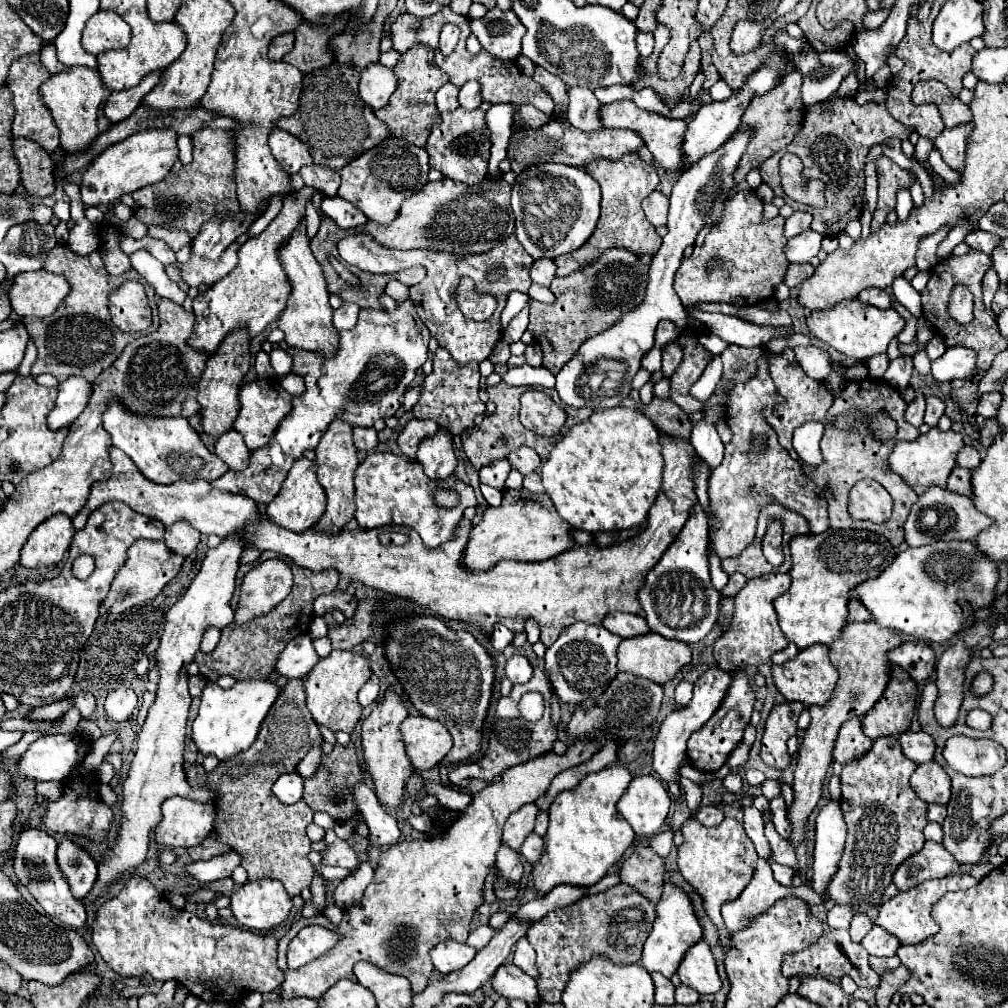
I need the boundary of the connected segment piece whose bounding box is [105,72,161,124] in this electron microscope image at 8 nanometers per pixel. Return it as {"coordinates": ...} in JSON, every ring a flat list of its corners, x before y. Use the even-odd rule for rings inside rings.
{"coordinates":[[153,72,149,76,145,76,135,88,129,90,121,90,121,92,113,92,105,104,105,118,109,118,109,122,121,122,125,120,129,114,135,112,135,108,139,106,141,98,153,90,153,86,159,82,161,72]]}

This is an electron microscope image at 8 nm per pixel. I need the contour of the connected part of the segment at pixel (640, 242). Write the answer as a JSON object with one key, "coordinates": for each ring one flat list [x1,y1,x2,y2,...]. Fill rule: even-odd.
{"coordinates":[[627,154,625,158,621,158,617,162,609,162,609,160,589,162,589,166,585,166,585,170,589,174,593,174,593,178,601,184,601,194,603,194,601,218,597,222,593,236,581,248,555,258,557,276,569,276,571,272,591,266,595,260,599,260,603,256,603,252,607,248,625,248,637,256,643,256,643,254,655,256,657,250,661,248,661,236,655,232,655,226,647,222,645,212,641,208,641,202,659,184,655,166,645,164,637,154]]}

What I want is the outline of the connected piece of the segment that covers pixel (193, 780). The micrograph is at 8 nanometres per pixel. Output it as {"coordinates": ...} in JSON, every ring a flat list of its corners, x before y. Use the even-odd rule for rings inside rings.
{"coordinates":[[289,680,289,684,281,690,281,698,273,704,273,710,269,710,269,718,261,724,257,742,253,746,225,762,219,762,219,766,213,772,205,772,201,764,189,764,185,762,185,774,189,786,195,788,211,788,215,790,215,826,213,826,213,836,215,840,229,844,229,846,238,852,241,856,241,866,249,872,249,880,261,880,261,878,273,878,281,880,285,886,287,894,299,896,303,888,309,888,313,882,313,876,317,870,309,862,309,852,311,852,311,840,305,834,307,824,313,820,313,810,301,799,297,804,281,804,273,794,271,786,273,782,287,772,293,772,299,764,299,760,305,758,305,754,311,750,311,746,321,746,323,736,319,732,319,726,313,722,309,710,305,708,305,692,301,686,301,680]]}

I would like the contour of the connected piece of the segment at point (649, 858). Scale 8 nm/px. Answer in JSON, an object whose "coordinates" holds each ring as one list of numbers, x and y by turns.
{"coordinates":[[639,846,629,858,623,860,619,880,649,896,649,900,659,902,663,892,663,874,663,858,655,854,649,846]]}

